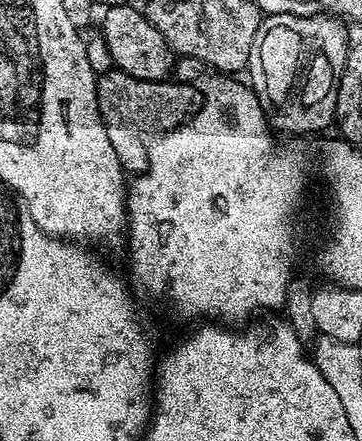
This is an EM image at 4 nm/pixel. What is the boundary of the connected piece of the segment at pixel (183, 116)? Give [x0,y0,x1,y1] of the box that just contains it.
[97,70,205,174]

